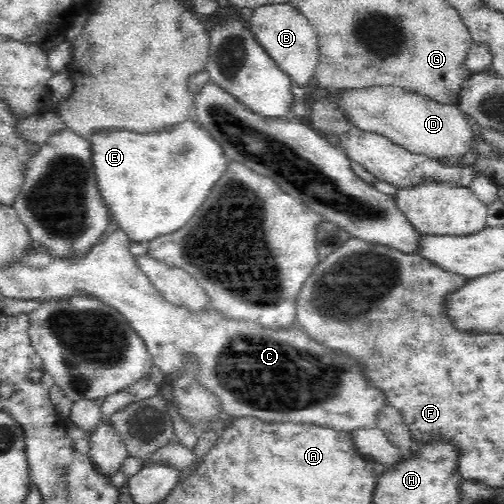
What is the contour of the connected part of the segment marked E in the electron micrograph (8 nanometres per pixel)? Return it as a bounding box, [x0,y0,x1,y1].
[90,118,230,245]

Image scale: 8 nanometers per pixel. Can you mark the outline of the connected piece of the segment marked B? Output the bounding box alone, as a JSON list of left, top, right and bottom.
[250,3,319,86]

